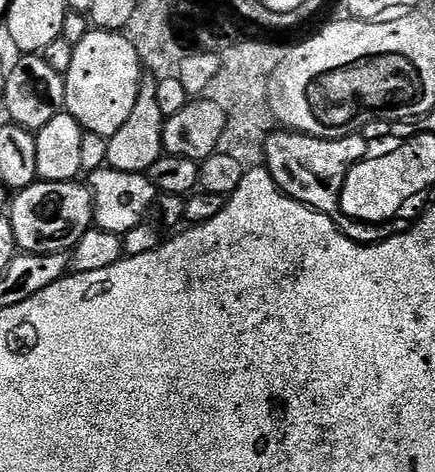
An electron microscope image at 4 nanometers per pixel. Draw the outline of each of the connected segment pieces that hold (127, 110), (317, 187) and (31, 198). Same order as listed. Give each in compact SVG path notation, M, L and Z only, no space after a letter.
M89 30L86 38L75 44L74 59L64 76L65 109L85 132L113 136L126 126L126 118L130 118L134 110L141 79L142 63L138 50L130 44L123 31Z
M276 130L263 143L262 160L276 185L287 196L293 196L307 208L329 216L349 240L354 240L357 244L378 244L380 240L372 228L358 226L356 222L352 222L352 216L349 220L338 216L346 211L338 210L338 205L342 203L338 199L338 188L343 188L340 184L342 176L350 174L350 170L354 170L354 166L358 166L358 162L366 158L362 137L363 135L353 134L343 136L341 140L323 140L304 136L301 132Z
M37 179L36 183L11 197L10 219L14 226L14 238L21 253L58 254L67 253L93 227L92 191L87 183L67 180L50 182Z

